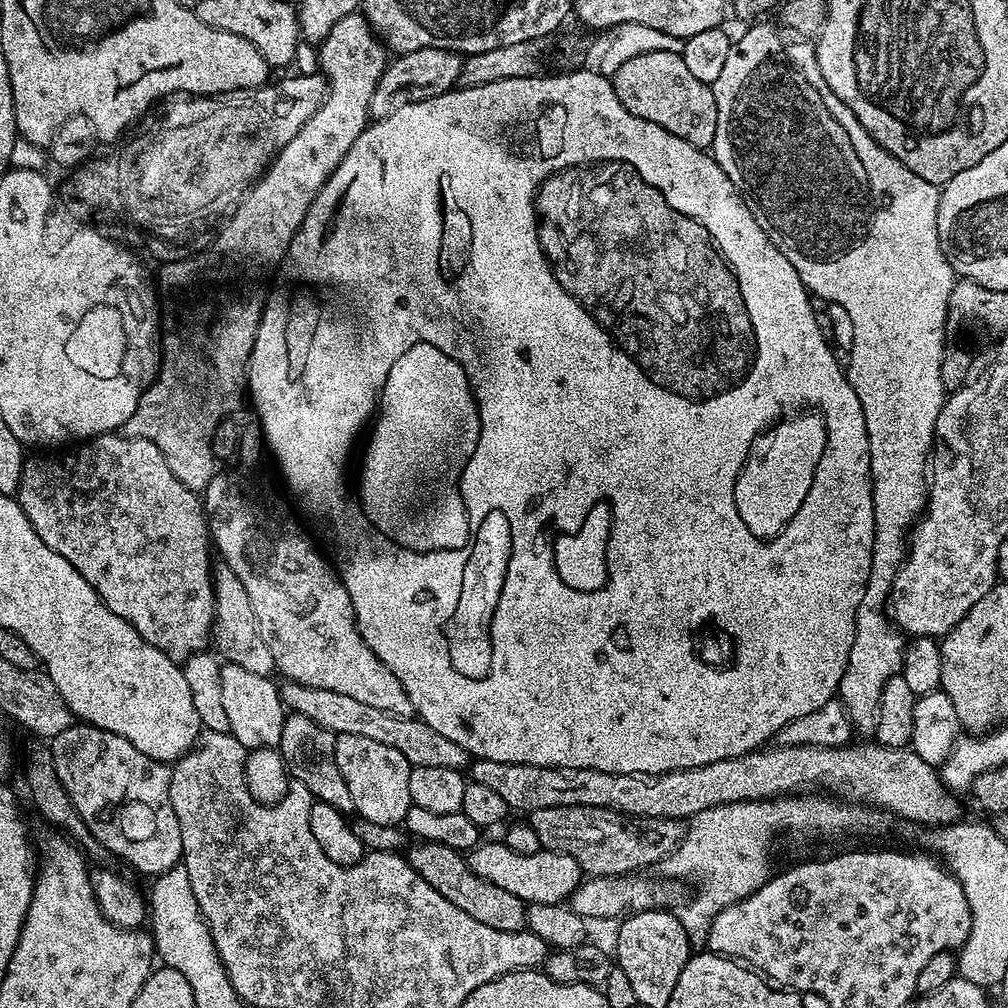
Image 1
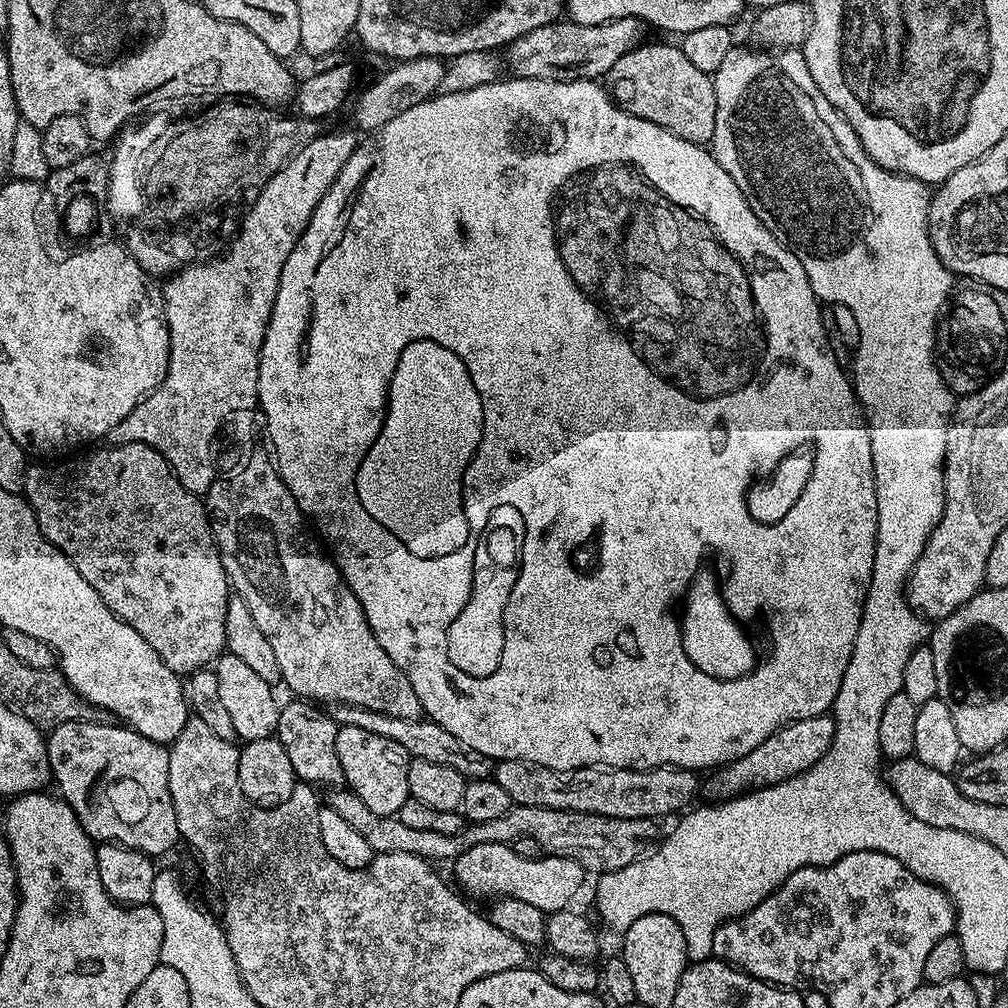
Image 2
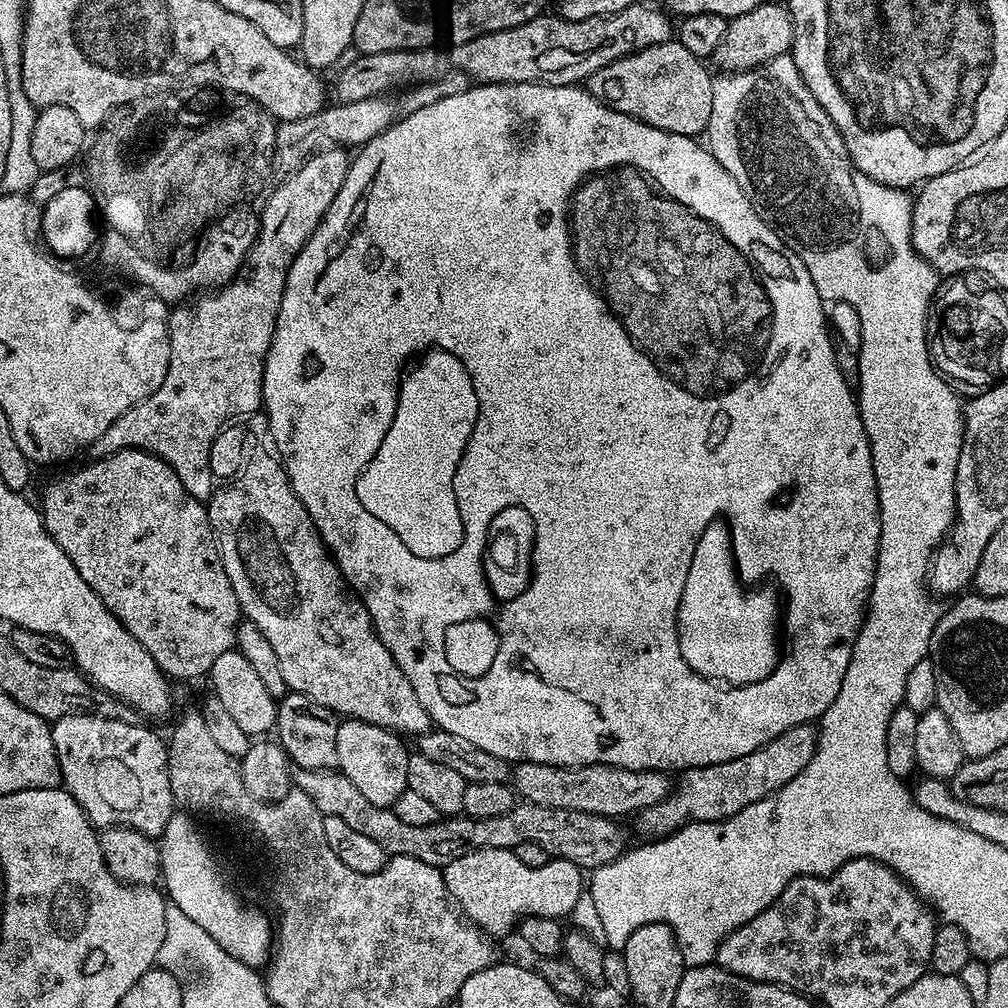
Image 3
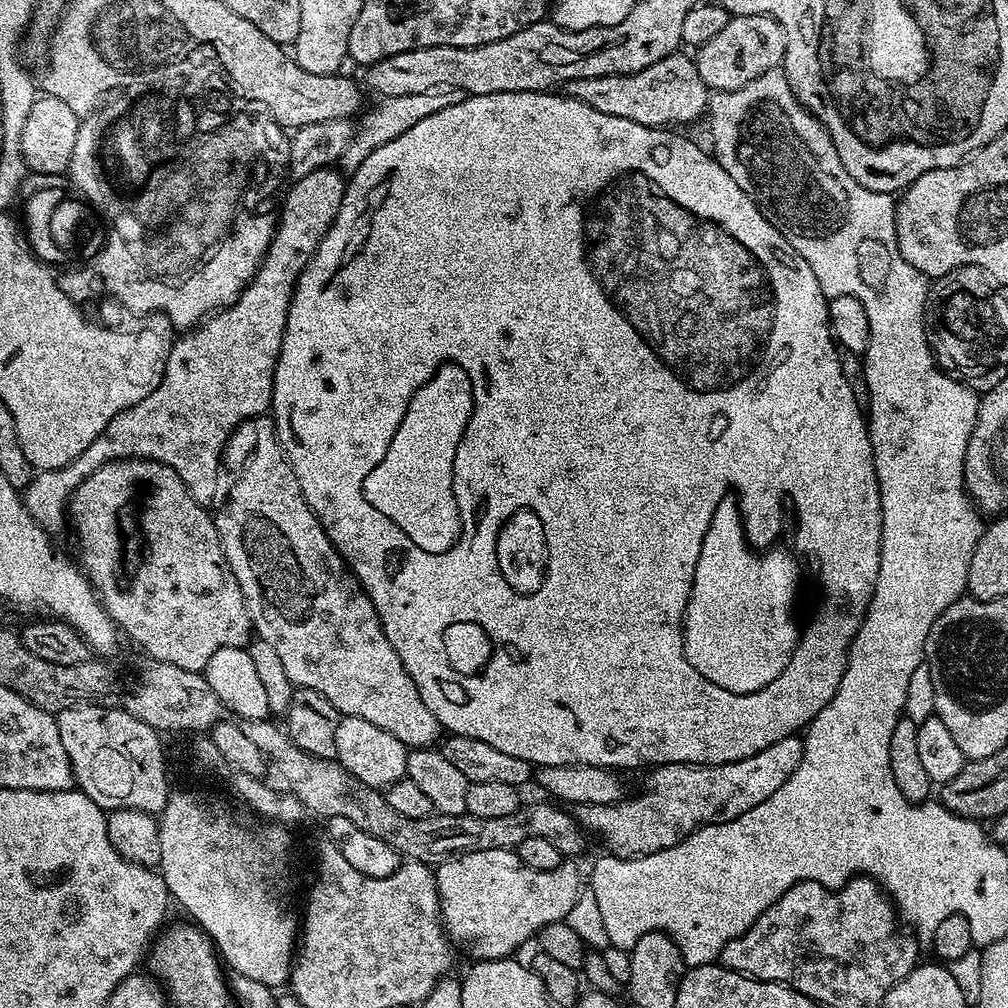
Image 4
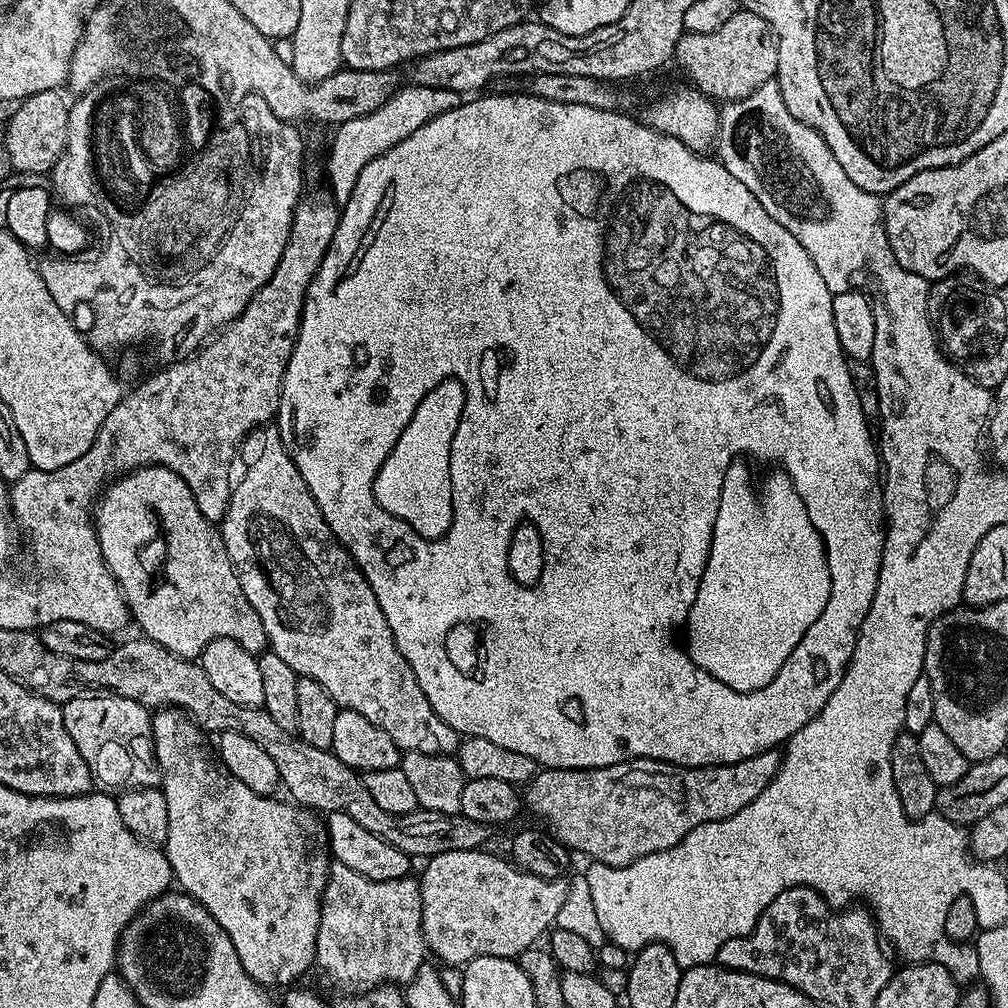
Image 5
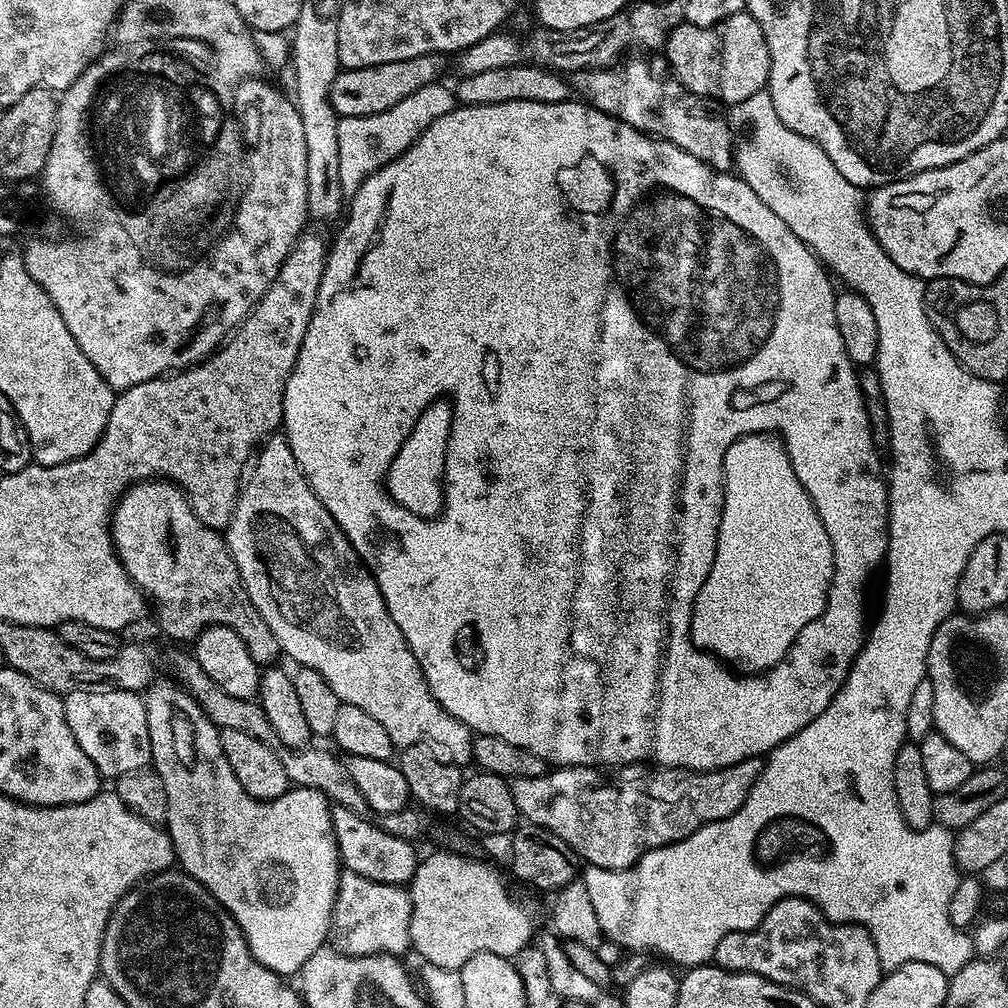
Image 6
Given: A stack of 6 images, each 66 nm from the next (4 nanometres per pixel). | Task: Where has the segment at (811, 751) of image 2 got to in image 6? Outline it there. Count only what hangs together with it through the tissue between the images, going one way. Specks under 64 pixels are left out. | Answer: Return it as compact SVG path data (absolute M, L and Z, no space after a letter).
M758 756L713 772L691 772L688 768L659 766L624 766L619 769L624 780L617 784L603 784L595 767L556 766L545 770L538 778L518 778L511 781L511 785L516 811L527 823L558 834L558 838L569 844L585 865L621 872L623 868L636 864L638 858L642 858L650 850L678 842L694 834L694 830L698 830L703 824L718 822L734 814L734 810L738 810L738 806L746 802L763 768L764 760Z

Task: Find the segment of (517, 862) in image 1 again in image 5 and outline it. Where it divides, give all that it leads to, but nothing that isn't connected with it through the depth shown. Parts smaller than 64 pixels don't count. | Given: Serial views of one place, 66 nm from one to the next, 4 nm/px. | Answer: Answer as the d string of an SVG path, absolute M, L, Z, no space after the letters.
M475 848L474 850L450 850L443 852L437 856L427 857L424 868L424 873L418 876L420 881L420 893L422 894L422 930L424 931L424 942L429 953L432 952L438 959L444 960L445 965L448 966L463 966L470 963L474 958L479 956L507 956L509 958L519 957L522 950L533 947L537 943L536 940L540 935L543 937L555 925L558 918L558 910L562 907L562 902L566 901L566 894L568 890L569 881L564 878L557 878L555 880L543 880L541 876L535 876L529 872L524 872L517 868L512 863L511 859L500 856L495 856L489 850L481 850Z

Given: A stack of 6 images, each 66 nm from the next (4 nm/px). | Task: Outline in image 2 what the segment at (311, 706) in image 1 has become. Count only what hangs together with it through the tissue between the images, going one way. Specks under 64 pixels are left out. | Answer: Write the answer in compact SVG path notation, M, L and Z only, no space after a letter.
M337 703L331 705L330 715L336 724L358 726L361 730L370 730L370 734L382 734L382 738L390 738L390 742L398 742L398 746L402 746L402 750L406 750L411 759L438 762L438 766L450 766L450 770L458 770L458 774L462 774L468 780L482 780L493 775L494 762L489 756L478 754L478 750L470 750L466 742L454 738L450 730L442 730L442 726L438 726L433 720L388 717L381 712L366 710L362 706Z

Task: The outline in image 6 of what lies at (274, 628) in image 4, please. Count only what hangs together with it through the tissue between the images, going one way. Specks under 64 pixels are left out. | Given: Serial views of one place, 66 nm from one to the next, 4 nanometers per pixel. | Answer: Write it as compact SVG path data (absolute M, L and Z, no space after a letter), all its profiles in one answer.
M273 434L259 445L254 456L254 463L251 465L246 479L240 485L240 497L236 499L234 514L226 529L226 543L228 553L234 558L240 581L244 583L244 589L250 602L254 602L258 614L262 614L262 618L266 618L266 626L270 626L274 638L278 638L281 653L285 657L289 656L294 662L293 665L318 670L318 674L322 674L322 678L326 678L326 682L330 682L330 690L334 690L334 694L338 694L340 701L359 706L368 714L373 715L385 727L393 747L410 746L412 734L426 732L426 734L436 734L436 738L438 738L438 710L436 710L438 701L434 699L432 691L429 689L429 684L426 682L425 675L422 674L418 660L410 650L406 638L403 637L402 630L398 630L398 624L394 622L394 618L391 618L390 612L386 608L385 599L382 598L368 567L360 560L354 546L350 546L350 542L344 531L338 526L338 522L334 522L334 518L330 518L330 510L326 510L326 506L322 506L322 502L318 502L318 494L314 494L314 490L310 490L310 482L306 482L294 454L290 450L290 442L283 434Z

